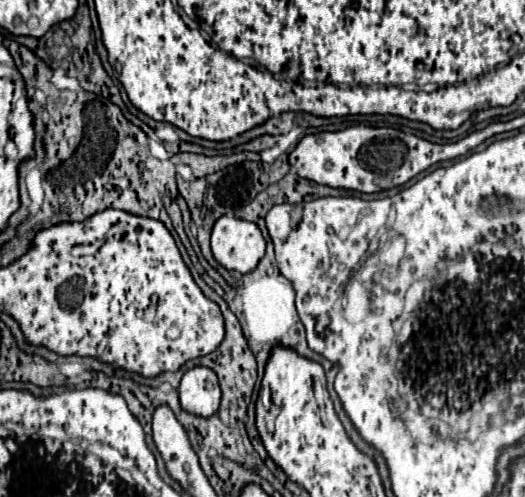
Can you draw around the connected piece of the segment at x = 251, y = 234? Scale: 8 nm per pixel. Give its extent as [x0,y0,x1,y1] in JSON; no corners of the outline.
[212,216,266,272]

